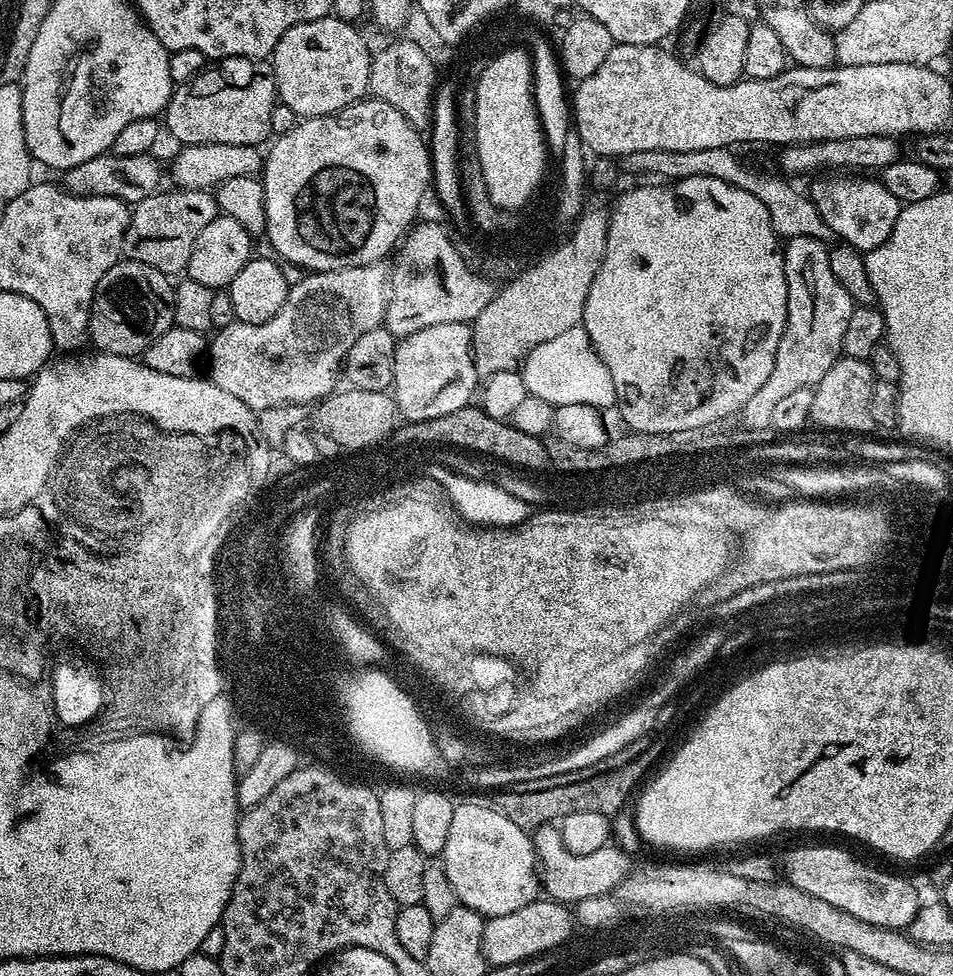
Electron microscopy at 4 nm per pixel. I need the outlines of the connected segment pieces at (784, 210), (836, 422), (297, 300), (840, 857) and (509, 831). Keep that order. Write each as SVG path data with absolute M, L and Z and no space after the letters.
M715 148L714 150L638 150L634 154L623 157L622 168L633 172L640 178L659 178L664 182L681 180L682 178L694 178L695 176L709 176L710 178L722 178L722 182L730 182L730 186L738 186L738 190L750 190L762 206L766 206L766 214L770 214L770 222L774 226L777 237L785 241L794 238L818 238L828 242L833 239L833 234L826 222L822 220L815 202L809 199L802 191L791 188L787 179L776 176L763 176L760 172L751 172L738 157L732 148Z
M841 355L839 360L826 370L822 382L814 389L814 406L811 423L826 432L846 432L849 434L868 434L876 428L873 411L870 410L871 394L877 382L868 360L859 360Z
M383 263L301 276L304 277L297 284L295 281L289 287L286 302L282 302L282 310L278 310L274 318L261 324L237 322L219 329L211 337L210 347L206 352L206 368L212 371L210 373L212 383L222 386L222 390L226 390L229 394L234 394L238 402L242 402L255 413L266 410L267 407L283 404L312 406L325 396L332 395L337 387L336 379L338 381L341 379L344 360L348 356L350 346L354 346L359 336L381 327L384 323L390 272Z
M824 844L796 848L789 854L788 861L783 862L782 872L787 882L798 890L876 927L907 929L922 907L922 899L910 881L892 872L883 872L872 864L863 864L844 848L827 848Z
M487 803L456 804L442 859L457 901L485 918L511 914L522 906L530 906L541 895L532 836Z

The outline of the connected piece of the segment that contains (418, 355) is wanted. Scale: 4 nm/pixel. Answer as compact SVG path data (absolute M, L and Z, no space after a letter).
M442 322L438 326L426 326L426 330L418 330L403 337L397 343L394 354L392 388L399 415L408 422L442 418L442 414L454 414L454 410L469 407L478 392L476 358L472 354L472 325Z

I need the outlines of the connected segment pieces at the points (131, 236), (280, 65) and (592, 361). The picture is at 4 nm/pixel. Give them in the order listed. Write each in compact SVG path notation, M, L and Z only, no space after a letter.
M173 187L171 191L161 190L131 205L126 234L122 238L123 259L146 262L146 266L154 266L165 274L183 273L187 269L194 241L218 214L216 198L208 190Z
M329 14L314 22L290 26L272 52L270 63L279 103L290 106L298 118L329 116L369 95L373 53L360 37L359 27Z
M583 323L570 326L570 330L534 346L524 357L522 371L529 396L546 398L546 402L551 404L557 406L581 404L608 410L611 404L617 403L614 378L610 378L610 370L606 370L606 362L598 358L590 342L590 334L586 334Z

